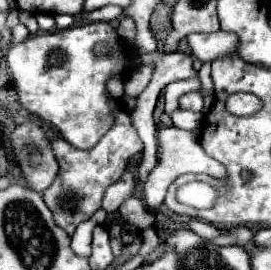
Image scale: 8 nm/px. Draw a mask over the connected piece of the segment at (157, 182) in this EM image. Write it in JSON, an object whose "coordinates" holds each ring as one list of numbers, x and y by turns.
{"coordinates":[[166,127,166,129,160,129,158,139,160,139,162,159,160,159,160,163,154,167,154,171,148,175,148,181,146,181,146,185,144,185,144,203,146,203,146,209,148,209,150,213,156,213,156,211,158,211,158,207,160,207,162,201,164,201,164,195,166,195,170,183,172,183,178,175,184,175,184,173,208,173,208,175,212,175,212,177,226,179,226,171,222,169,222,165,204,153,204,149,200,147,200,143,196,141,196,137,194,137,192,131,182,131,182,129,178,129,178,127]]}

